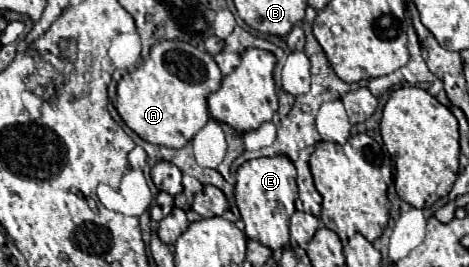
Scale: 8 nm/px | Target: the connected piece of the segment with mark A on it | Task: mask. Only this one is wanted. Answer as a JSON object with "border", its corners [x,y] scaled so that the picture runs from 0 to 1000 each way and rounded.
{"border":[[[343,154],[322,176],[322,206],[305,243],[275,266],[249,311],[245,408],[301,521],[382,558],[446,453],[441,363],[467,333],[471,288],[458,221],[441,191],[390,154]]]}

